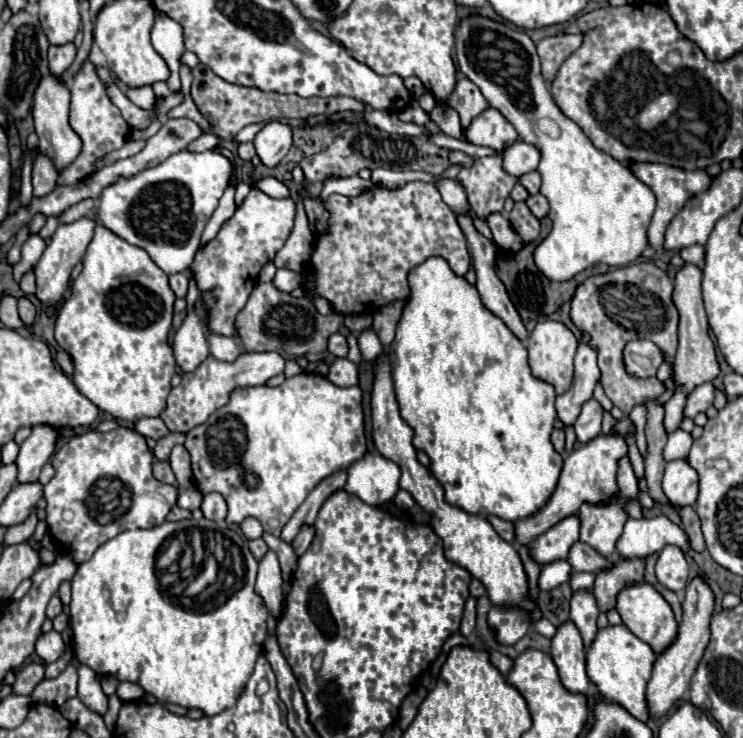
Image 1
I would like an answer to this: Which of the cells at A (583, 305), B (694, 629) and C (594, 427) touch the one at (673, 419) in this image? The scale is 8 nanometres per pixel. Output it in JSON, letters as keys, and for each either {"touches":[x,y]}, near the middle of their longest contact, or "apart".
{"A":{"touches":[678,322]},"B":"apart","C":"apart"}

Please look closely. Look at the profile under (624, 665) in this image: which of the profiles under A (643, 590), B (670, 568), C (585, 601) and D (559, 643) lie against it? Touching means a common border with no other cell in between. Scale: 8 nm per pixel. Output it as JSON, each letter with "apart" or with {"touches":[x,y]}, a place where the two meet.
{"A":{"touches":[640,638]},"B":"apart","C":{"touches":[593,641]},"D":{"touches":[585,669]}}

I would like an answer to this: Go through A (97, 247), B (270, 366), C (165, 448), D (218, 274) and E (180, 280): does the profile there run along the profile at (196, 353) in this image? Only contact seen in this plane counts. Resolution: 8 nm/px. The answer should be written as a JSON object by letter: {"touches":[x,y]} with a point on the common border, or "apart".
{"A":{"touches":[173,355]},"B":{"touches":[196,366]},"C":"apart","D":{"touches":[196,281]},"E":{"touches":[187,285]}}

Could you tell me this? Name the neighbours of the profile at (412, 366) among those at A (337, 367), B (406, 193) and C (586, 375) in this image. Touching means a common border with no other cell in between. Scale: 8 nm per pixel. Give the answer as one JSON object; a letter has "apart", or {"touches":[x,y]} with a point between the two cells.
{"A":"apart","B":{"touches":[424,262]},"C":{"touches":[555,407]}}

